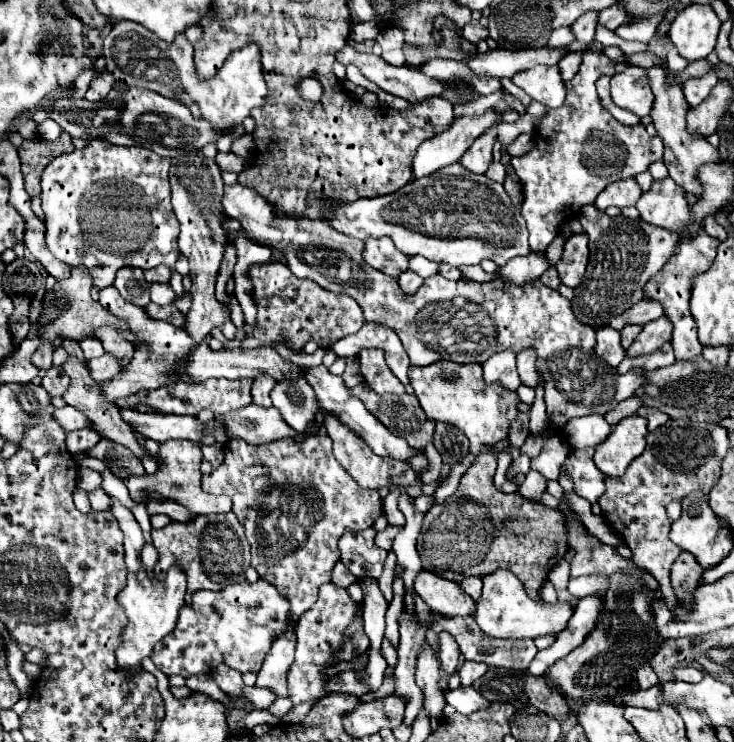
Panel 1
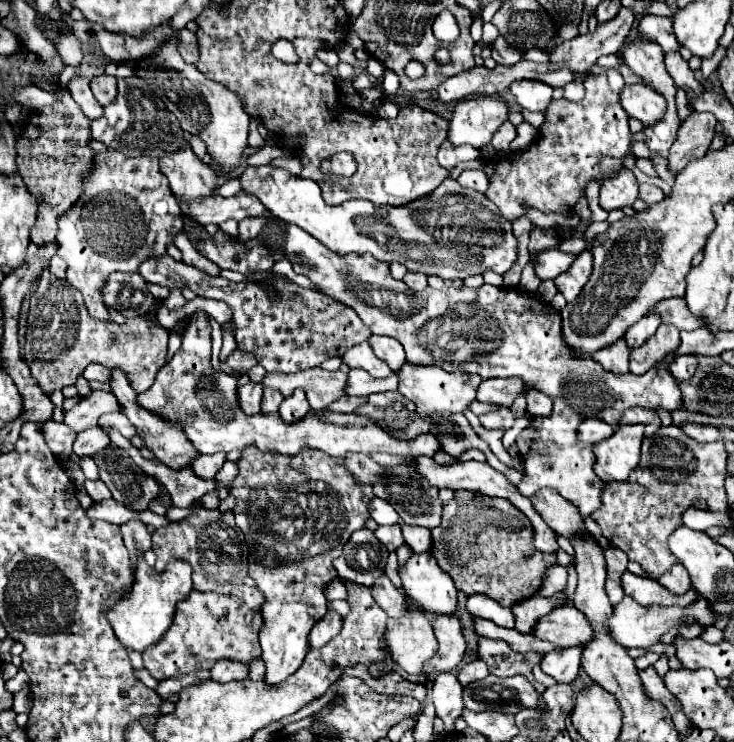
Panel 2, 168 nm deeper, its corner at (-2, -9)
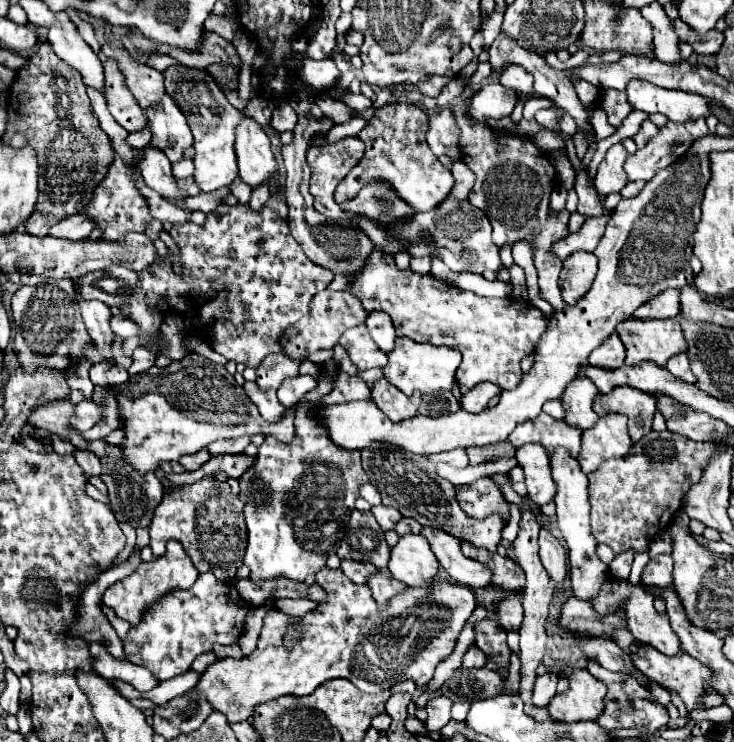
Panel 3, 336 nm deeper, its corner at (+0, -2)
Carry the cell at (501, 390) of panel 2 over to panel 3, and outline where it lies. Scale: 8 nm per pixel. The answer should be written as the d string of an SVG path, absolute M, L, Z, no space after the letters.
M481 382L479 386L475 386L473 390L469 390L469 392L461 398L461 406L463 406L467 412L477 414L477 412L481 412L481 410L487 406L487 402L489 402L493 396L497 396L497 394L501 394L499 386L495 386L493 382Z

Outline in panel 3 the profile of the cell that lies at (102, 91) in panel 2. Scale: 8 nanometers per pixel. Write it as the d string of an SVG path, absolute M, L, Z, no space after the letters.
M109 58L103 64L103 70L105 70L105 82L107 82L107 90L103 90L103 96L107 100L109 112L127 132L143 130L147 126L147 118L143 110L137 106L133 94L127 90L119 64L113 58Z

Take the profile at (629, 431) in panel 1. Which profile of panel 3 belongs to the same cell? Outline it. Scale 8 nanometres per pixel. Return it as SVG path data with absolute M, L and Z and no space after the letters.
M609 414L599 418L599 422L583 432L583 448L577 458L583 472L589 474L597 470L609 458L621 458L631 448L631 436L627 428L627 416Z

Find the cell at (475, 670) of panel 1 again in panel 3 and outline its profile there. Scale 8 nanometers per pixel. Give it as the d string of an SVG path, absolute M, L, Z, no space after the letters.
M471 646L467 650L467 654L463 656L463 666L461 668L483 668L485 664L487 664L487 656L477 646Z

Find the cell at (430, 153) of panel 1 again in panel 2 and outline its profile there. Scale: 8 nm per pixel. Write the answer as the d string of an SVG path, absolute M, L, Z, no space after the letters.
M467 97L453 109L449 121L451 143L473 143L485 147L493 133L507 121L507 101L501 97Z

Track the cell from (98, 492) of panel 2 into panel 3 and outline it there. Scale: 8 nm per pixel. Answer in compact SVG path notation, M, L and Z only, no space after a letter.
M77 452L77 454L75 454L75 460L77 460L79 466L83 468L85 478L101 476L101 464L99 464L99 458L97 458L95 454L89 454L89 452Z

